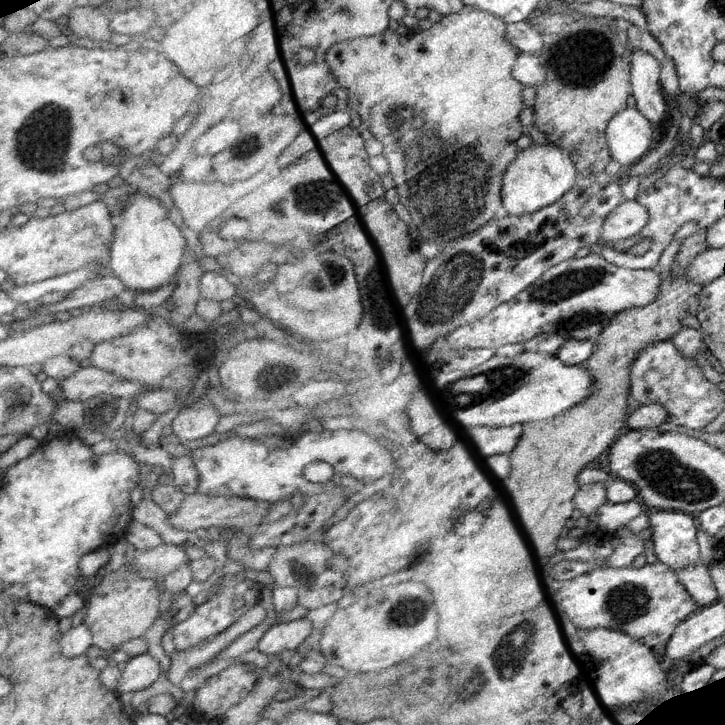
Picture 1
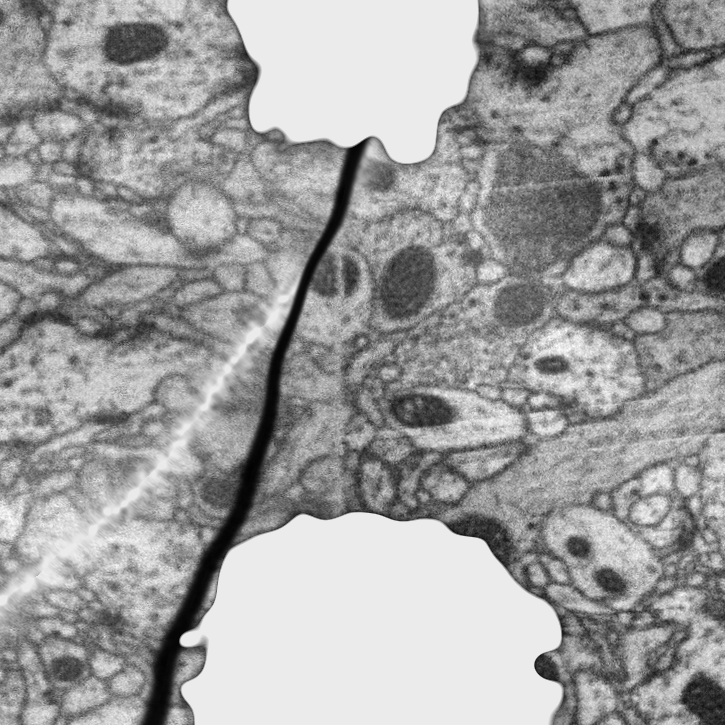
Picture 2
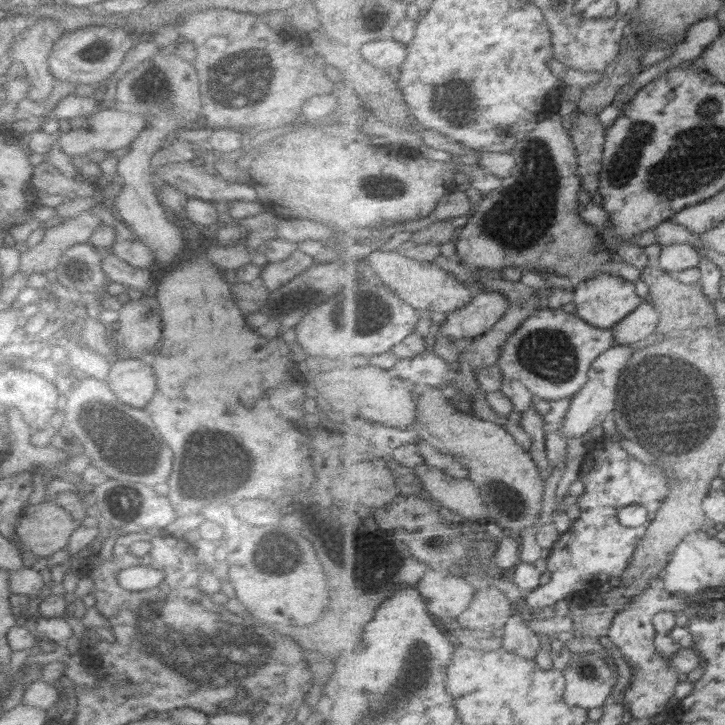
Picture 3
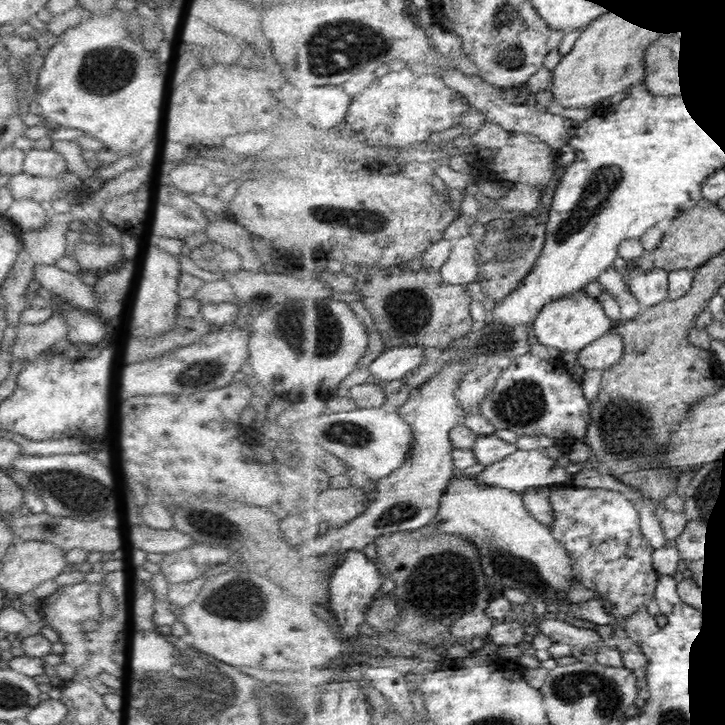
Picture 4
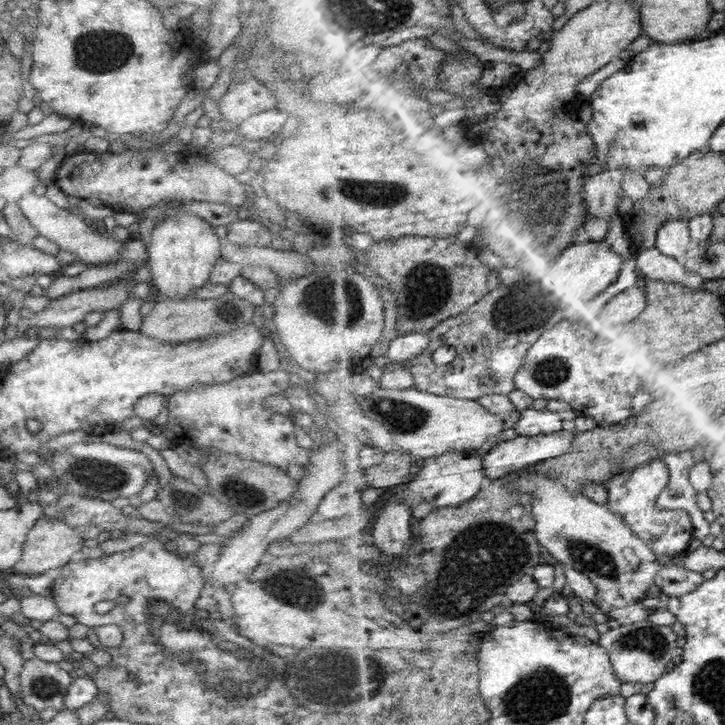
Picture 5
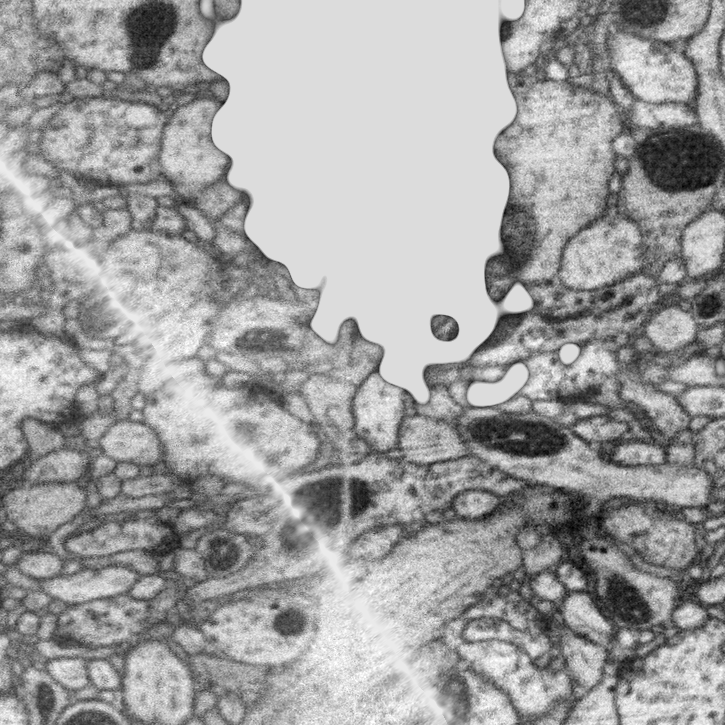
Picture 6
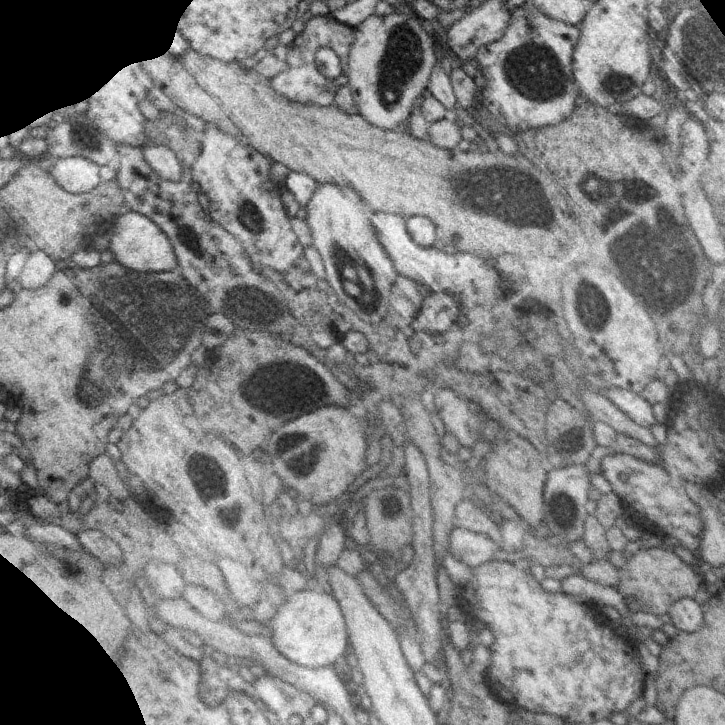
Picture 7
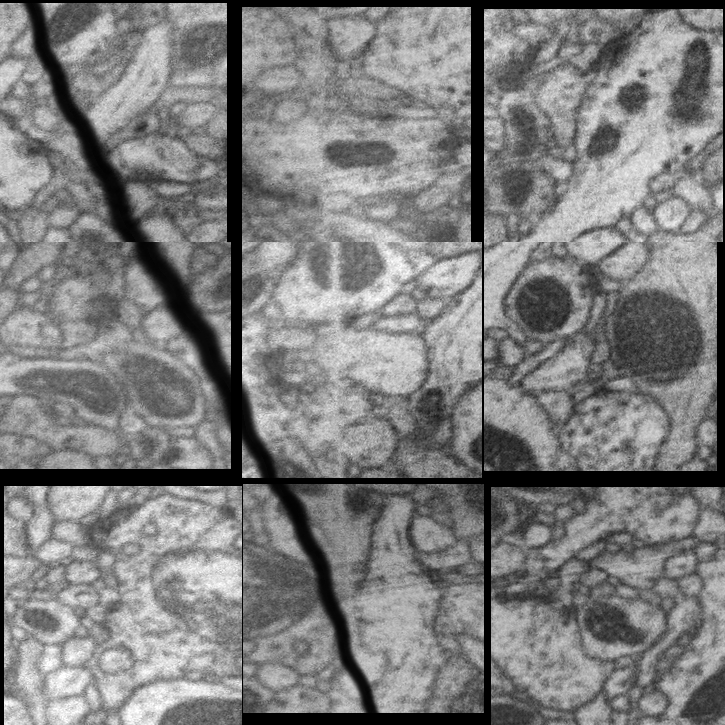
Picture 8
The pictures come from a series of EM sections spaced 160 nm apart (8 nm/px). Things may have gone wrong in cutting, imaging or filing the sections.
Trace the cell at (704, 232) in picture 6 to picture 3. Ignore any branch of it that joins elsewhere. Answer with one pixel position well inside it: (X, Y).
(678, 258)

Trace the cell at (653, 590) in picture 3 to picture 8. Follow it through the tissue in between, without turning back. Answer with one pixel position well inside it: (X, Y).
(643, 568)

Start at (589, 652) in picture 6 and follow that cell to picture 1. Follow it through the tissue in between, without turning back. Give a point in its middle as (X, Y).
(695, 577)

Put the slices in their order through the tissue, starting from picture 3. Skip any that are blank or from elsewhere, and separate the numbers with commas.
3, 8, 4, 5, 2, 7, 1, 6

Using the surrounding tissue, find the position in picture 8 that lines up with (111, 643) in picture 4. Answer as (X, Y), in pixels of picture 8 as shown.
(152, 568)

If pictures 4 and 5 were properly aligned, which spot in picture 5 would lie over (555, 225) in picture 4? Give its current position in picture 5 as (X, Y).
(569, 179)

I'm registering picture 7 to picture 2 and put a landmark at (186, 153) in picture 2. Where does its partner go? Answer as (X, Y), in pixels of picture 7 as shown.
(281, 669)

